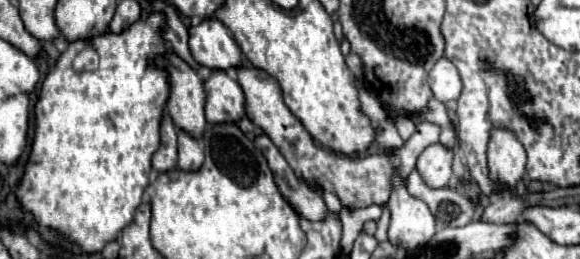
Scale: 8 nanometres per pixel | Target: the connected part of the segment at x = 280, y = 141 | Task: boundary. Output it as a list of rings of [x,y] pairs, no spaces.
[[[239,67],[237,69],[237,81],[245,93],[247,101],[247,117],[263,129],[263,133],[269,135],[269,139],[275,143],[275,147],[283,153],[285,161],[291,165],[295,175],[311,185],[319,185],[323,191],[331,191],[339,197],[341,205],[345,209],[363,209],[367,205],[387,205],[391,195],[391,173],[399,173],[403,181],[411,175],[415,169],[417,157],[427,145],[433,145],[439,141],[439,127],[433,123],[419,123],[417,131],[411,135],[409,141],[403,143],[403,147],[393,147],[395,157],[383,149],[381,153],[367,155],[361,159],[341,157],[337,153],[331,153],[319,145],[315,145],[313,137],[305,131],[305,127],[299,123],[299,119],[287,109],[283,101],[283,93],[279,89],[279,83],[267,75],[265,71],[257,67]]]

